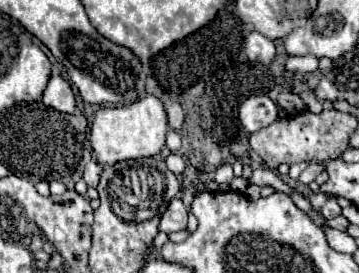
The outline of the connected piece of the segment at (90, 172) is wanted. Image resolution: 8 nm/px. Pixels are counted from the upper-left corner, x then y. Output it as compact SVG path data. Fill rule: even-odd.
M89 161L89 163L87 163L87 167L85 167L85 173L83 173L83 179L85 179L85 183L87 183L89 187L97 187L101 171L103 171L103 167L101 167L99 163L95 163L95 161Z

